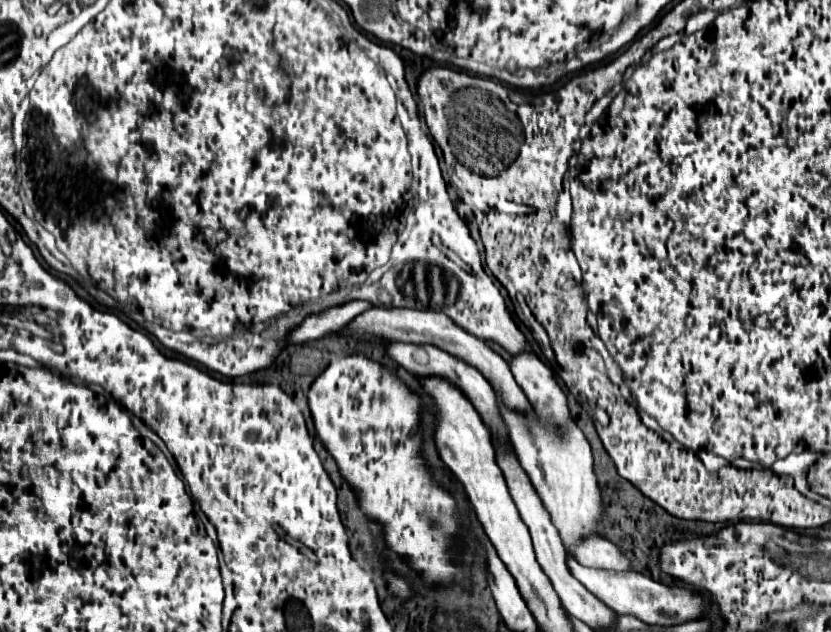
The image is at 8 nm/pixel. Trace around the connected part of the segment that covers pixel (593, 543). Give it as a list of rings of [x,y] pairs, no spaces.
[[[588,537],[574,547],[574,553],[576,561],[580,561],[580,565],[584,567],[606,571],[632,571],[630,559],[612,541],[606,539],[600,541],[598,537]]]

